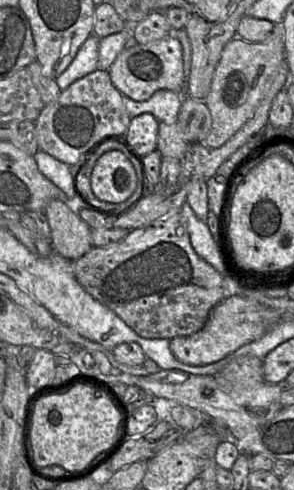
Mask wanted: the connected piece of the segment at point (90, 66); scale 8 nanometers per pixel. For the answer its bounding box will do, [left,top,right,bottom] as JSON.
[56,34,100,91]

